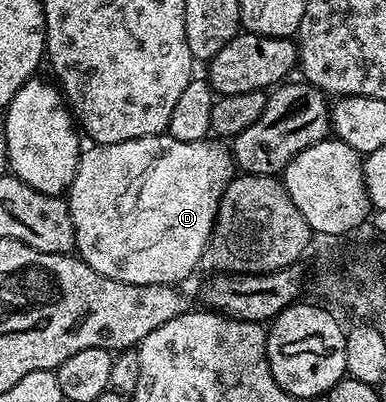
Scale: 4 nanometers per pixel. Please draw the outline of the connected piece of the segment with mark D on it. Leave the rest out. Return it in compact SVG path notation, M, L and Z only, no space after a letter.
M168 133L153 135L152 137L140 137L132 141L120 141L119 143L99 143L90 145L78 156L78 168L76 177L72 181L68 192L70 216L74 226L74 245L78 258L83 259L96 273L104 277L112 277L112 281L120 281L128 285L171 285L181 284L181 279L186 279L203 262L206 249L210 245L210 234L214 232L214 222L218 216L218 206L222 200L222 194L230 180L236 174L234 157L229 150L221 147L223 144L210 143L209 138L200 141L176 141Z

